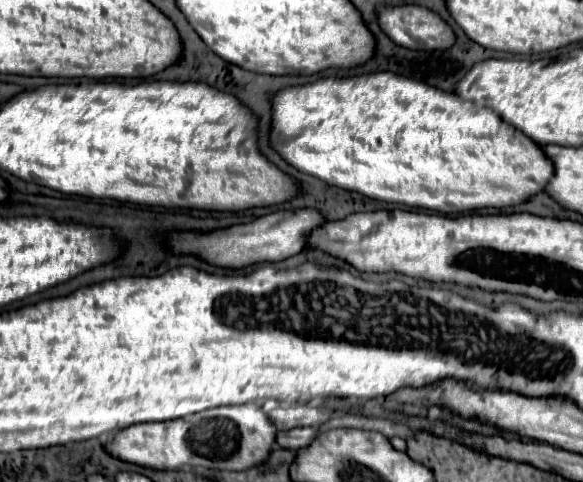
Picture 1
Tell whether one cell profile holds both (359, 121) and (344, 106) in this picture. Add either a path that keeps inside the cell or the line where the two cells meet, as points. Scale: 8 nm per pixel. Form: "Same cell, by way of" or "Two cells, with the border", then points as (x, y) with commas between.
Same cell, by way of (352, 113)

